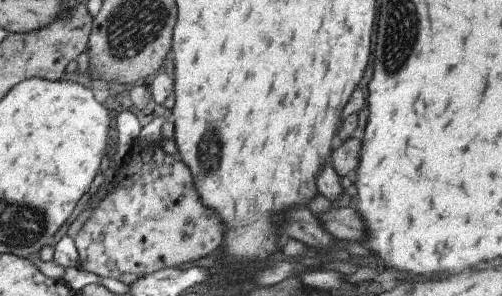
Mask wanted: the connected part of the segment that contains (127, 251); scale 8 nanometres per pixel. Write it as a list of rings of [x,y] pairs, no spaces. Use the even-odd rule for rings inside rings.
[[[160,140],[153,143],[146,143],[146,145],[140,145],[136,142],[134,147],[130,149],[128,161],[115,172],[113,180],[114,187],[96,203],[96,207],[94,207],[92,213],[88,215],[89,218],[82,223],[80,231],[76,233],[76,237],[72,240],[73,246],[75,246],[76,251],[78,251],[77,268],[81,268],[99,278],[117,280],[122,274],[148,275],[160,269],[180,267],[180,265],[186,265],[186,263],[192,263],[192,261],[200,259],[200,257],[206,257],[206,255],[216,253],[216,249],[220,247],[220,241],[222,241],[222,225],[218,223],[218,217],[216,217],[212,211],[208,211],[208,209],[204,209],[204,205],[200,205],[200,193],[196,191],[195,182],[192,181],[190,169],[188,169],[188,167],[186,167],[176,156],[164,153]]]

